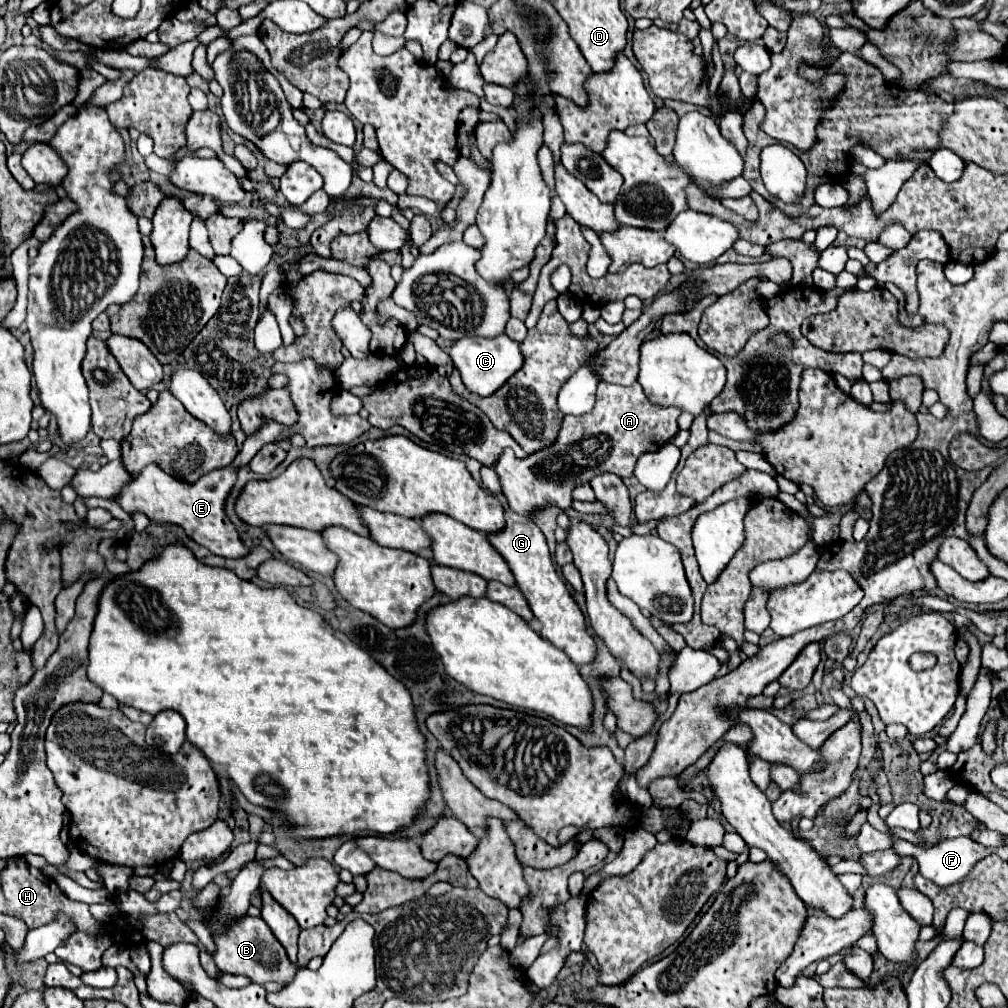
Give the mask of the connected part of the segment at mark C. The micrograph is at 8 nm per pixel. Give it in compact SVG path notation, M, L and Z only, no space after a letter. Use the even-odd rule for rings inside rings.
M500 334L496 338L480 338L480 336L462 338L452 344L450 358L454 366L460 370L462 382L468 386L468 390L480 396L494 394L524 364L524 356L520 356L520 344L508 338L506 334Z

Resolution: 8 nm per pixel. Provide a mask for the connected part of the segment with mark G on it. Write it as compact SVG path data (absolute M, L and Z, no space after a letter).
M506 510L504 516L506 516L504 530L500 530L496 534L486 534L486 538L510 566L510 572L514 574L518 590L526 596L530 610L542 624L540 634L546 640L550 640L554 646L564 650L574 664L592 662L596 656L596 644L594 644L592 636L588 636L588 632L586 632L584 616L582 616L578 604L570 596L566 584L556 574L556 568L552 564L548 544L546 544L542 530L530 518L514 514L512 510Z

